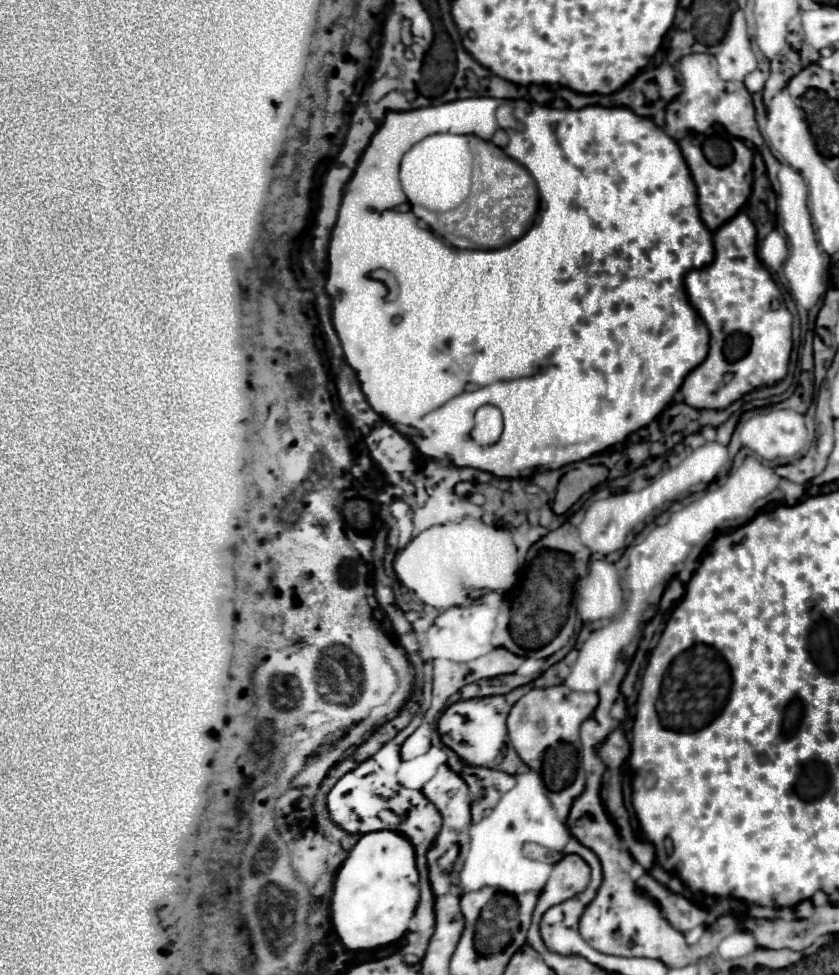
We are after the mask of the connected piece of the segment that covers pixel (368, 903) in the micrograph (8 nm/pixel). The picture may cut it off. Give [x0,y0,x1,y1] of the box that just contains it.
[331,832,419,950]

